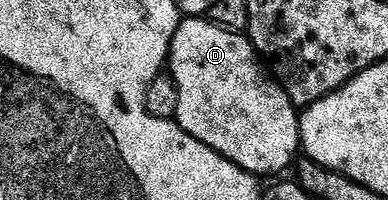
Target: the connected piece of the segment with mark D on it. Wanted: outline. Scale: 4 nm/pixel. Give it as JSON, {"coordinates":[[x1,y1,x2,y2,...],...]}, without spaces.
{"coordinates":[[189,16,181,20,180,26,176,28,166,65,178,87,178,111,174,120,182,127,182,131,206,143,206,147,260,179,264,179,267,173,282,172,292,160,297,160,302,149,300,113,288,98,283,85,270,76,245,34,231,33,207,19]]}

